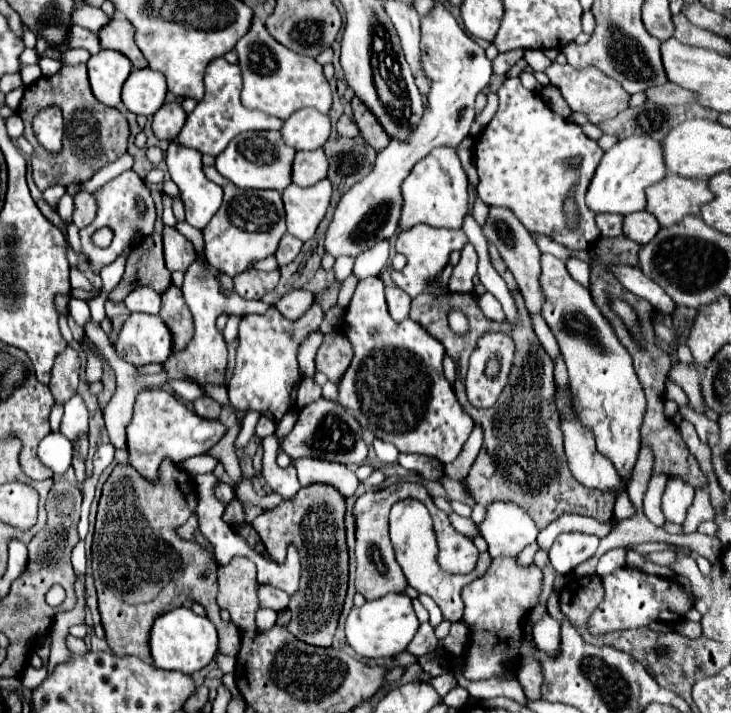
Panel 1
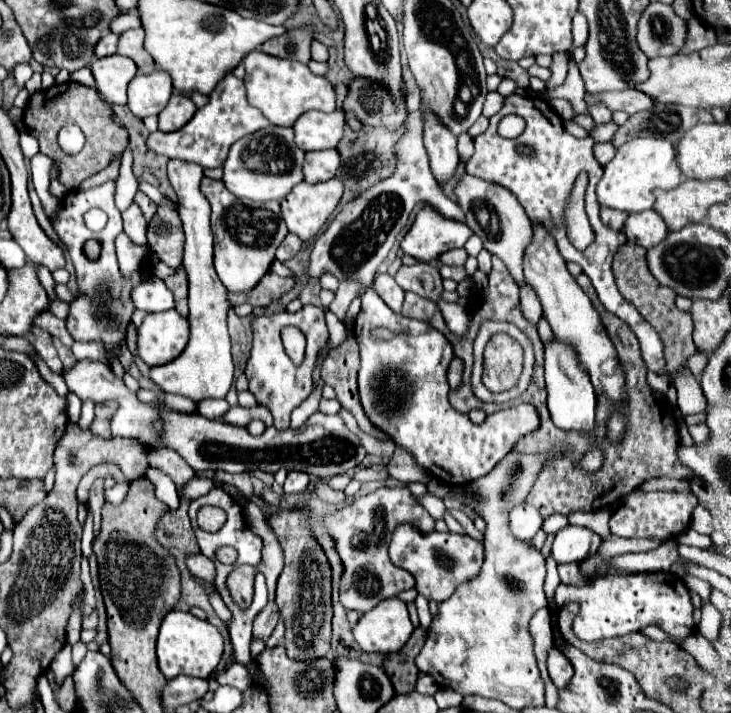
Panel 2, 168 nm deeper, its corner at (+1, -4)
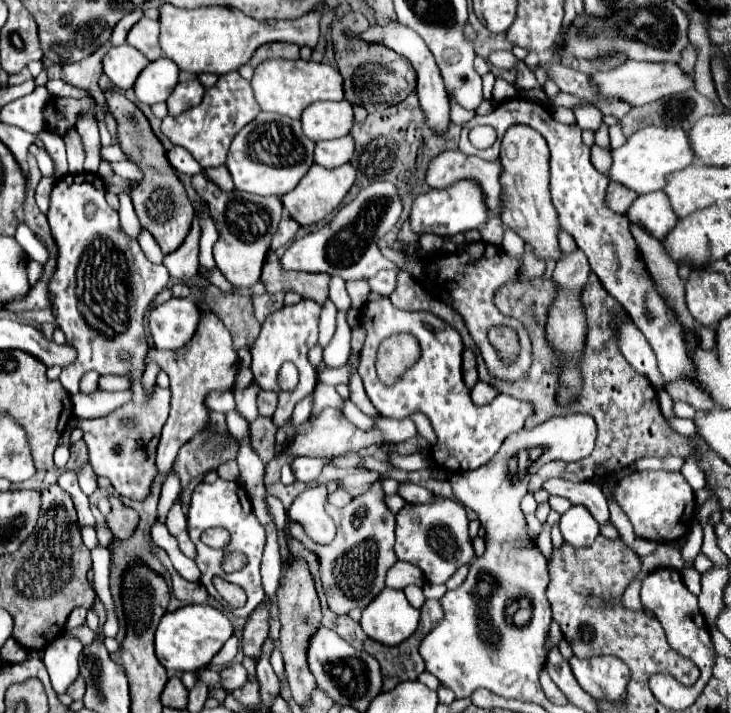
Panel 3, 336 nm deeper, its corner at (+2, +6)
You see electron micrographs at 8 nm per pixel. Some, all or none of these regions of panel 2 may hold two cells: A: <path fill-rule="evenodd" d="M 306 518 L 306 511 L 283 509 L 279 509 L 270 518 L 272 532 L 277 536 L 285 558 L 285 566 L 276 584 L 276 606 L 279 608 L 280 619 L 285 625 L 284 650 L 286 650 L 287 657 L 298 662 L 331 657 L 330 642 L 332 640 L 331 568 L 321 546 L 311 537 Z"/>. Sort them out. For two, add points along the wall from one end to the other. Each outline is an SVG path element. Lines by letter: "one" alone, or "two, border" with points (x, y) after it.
A: one

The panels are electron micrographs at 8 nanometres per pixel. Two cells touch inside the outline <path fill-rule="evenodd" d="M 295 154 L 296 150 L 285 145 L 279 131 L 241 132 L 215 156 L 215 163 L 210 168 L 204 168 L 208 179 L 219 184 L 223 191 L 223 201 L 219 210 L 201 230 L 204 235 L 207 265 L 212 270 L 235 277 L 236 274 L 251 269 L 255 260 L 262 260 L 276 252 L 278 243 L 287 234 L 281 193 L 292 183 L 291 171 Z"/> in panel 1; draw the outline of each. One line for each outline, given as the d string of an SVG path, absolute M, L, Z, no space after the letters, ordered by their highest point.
M249 131L234 136L220 154L215 156L215 170L239 188L277 190L288 187L296 150L285 145L279 131Z
M215 166L204 168L205 175L223 191L223 201L219 210L201 230L204 235L207 265L212 270L235 277L236 274L251 269L255 260L272 256L278 243L287 234L285 208L281 192L239 188L215 170Z

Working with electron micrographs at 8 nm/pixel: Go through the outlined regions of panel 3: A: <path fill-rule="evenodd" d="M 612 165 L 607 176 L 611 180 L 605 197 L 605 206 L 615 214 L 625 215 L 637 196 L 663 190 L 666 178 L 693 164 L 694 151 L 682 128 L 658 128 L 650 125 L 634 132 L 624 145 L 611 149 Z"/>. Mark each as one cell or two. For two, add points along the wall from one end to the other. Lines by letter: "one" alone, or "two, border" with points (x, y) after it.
A: two, border (611, 181), (623, 184), (637, 195)

